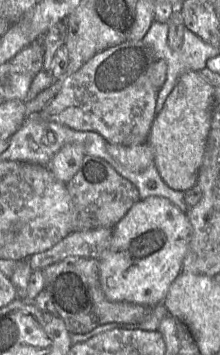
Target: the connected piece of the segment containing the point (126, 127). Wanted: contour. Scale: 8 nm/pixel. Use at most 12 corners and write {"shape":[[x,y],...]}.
{"shape":[[143,41],[97,53],[38,115],[148,143],[159,90]]}

